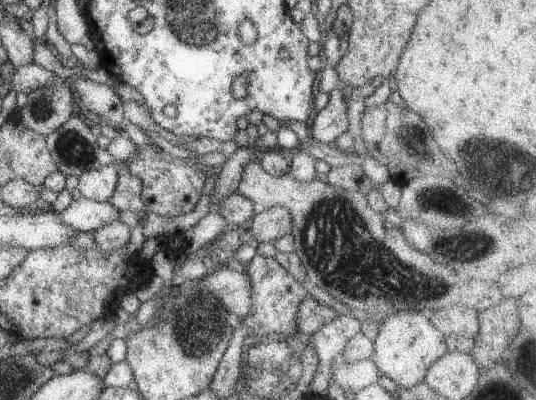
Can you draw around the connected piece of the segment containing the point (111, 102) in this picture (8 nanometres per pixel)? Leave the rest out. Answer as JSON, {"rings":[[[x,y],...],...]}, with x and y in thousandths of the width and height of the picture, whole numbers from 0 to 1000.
{"rings":[[[138,190],[131,205],[138,233],[147,240],[146,250],[155,273],[188,290],[213,320],[231,313],[231,255],[205,215]]]}

